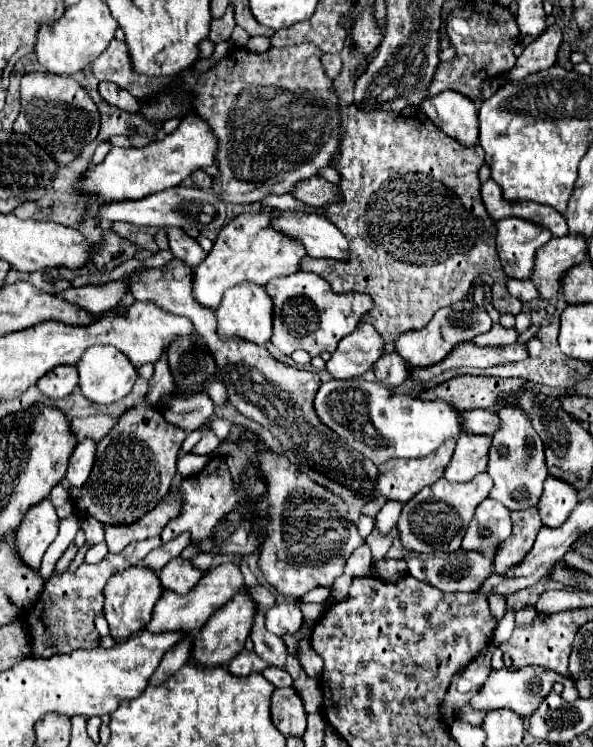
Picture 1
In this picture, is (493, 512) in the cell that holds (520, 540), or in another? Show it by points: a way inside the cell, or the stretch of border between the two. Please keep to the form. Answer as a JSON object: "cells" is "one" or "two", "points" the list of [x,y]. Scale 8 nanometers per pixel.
{"cells":"two","points":[[493,557],[495,551],[511,536],[513,530],[511,521],[511,511]]}

